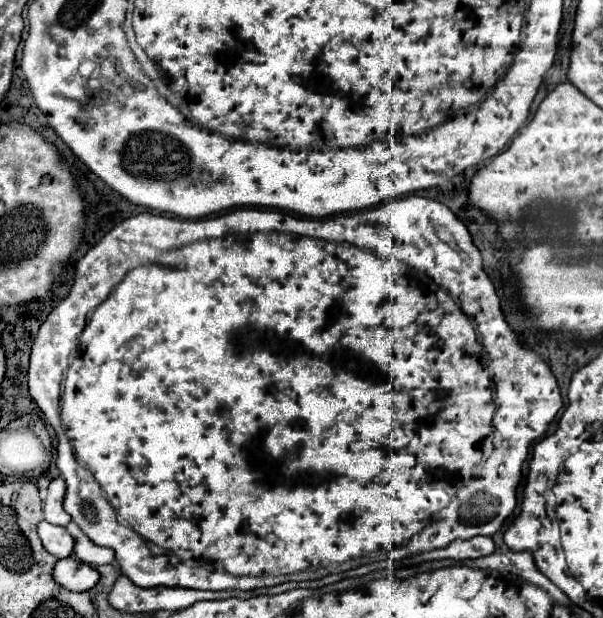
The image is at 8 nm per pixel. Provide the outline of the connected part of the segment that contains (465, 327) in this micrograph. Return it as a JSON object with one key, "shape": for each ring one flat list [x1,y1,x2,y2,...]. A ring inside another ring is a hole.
{"shape":[[417,195,399,197,373,209,347,213,347,215,335,215,329,219,299,217,299,215,273,211,273,209,233,209,225,214,211,216,209,219,195,219,195,221,155,215,149,211,129,217,121,221,119,225,115,225,99,243,95,243,87,251,83,259,79,259,75,267,75,283,69,295,47,315,47,319,39,327,39,333,31,347,31,365,29,365,27,381,29,381,29,394,39,405,39,409,45,413,45,421,55,429,55,435,59,439,57,467,61,471,61,477,67,483,65,511,83,529,83,533,93,543,101,547,111,547,115,551,115,559,119,563,121,573,129,577,137,587,163,585,163,587,189,587,189,589,213,589,213,591,223,591,223,589,251,591,257,587,271,587,285,581,317,579,315,571,305,571,305,569,323,567,331,569,331,573,340,573,351,569,350,562,367,553,391,551,387,559,403,559,423,551,443,549,455,539,471,539,477,535,491,537,503,527,503,523,515,511,515,505,517,505,515,493,523,477,523,463,527,459,529,445,545,435,557,411,563,407,561,391,549,365,541,359,539,353,525,347,507,325,496,289,491,279,487,277,487,273,483,271,481,253,473,245,473,239,467,227,453,215,453,211,447,205,435,199,423,199],[469,317,475,323,489,325,491,343,487,347,483,347,477,341,477,331],[493,381,497,387,495,391,497,407,493,405],[491,441,495,445,495,451,485,461,485,447,489,447],[455,495,457,495,457,509,449,505],[443,507,445,507,445,517,431,521,431,517],[179,557,183,561,213,565,215,569,221,569,227,573,217,573,215,569,207,569,201,565,191,567,191,565,185,565]]}

